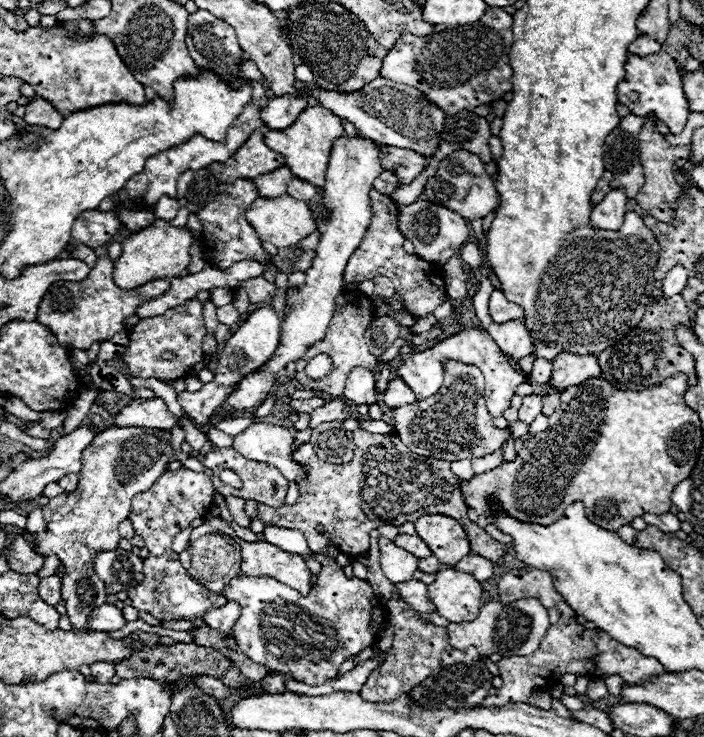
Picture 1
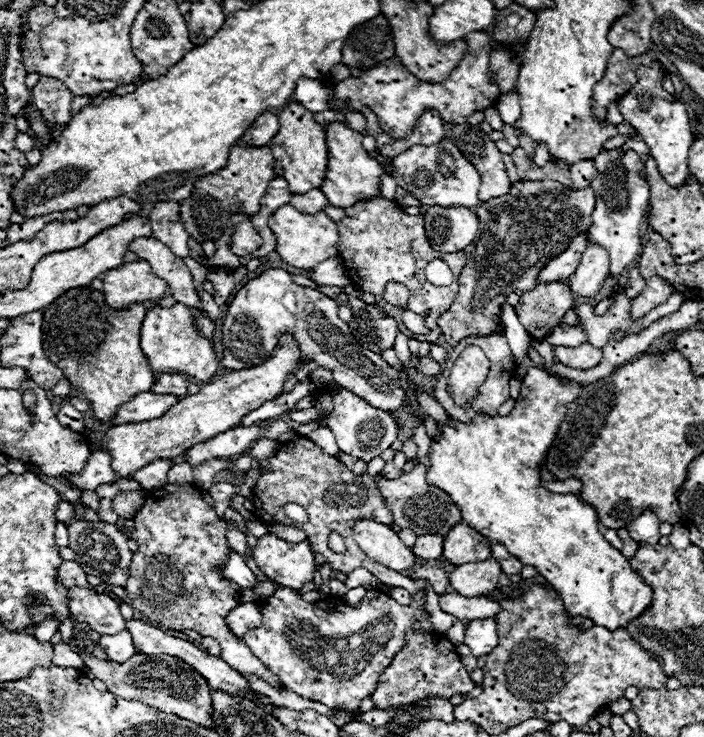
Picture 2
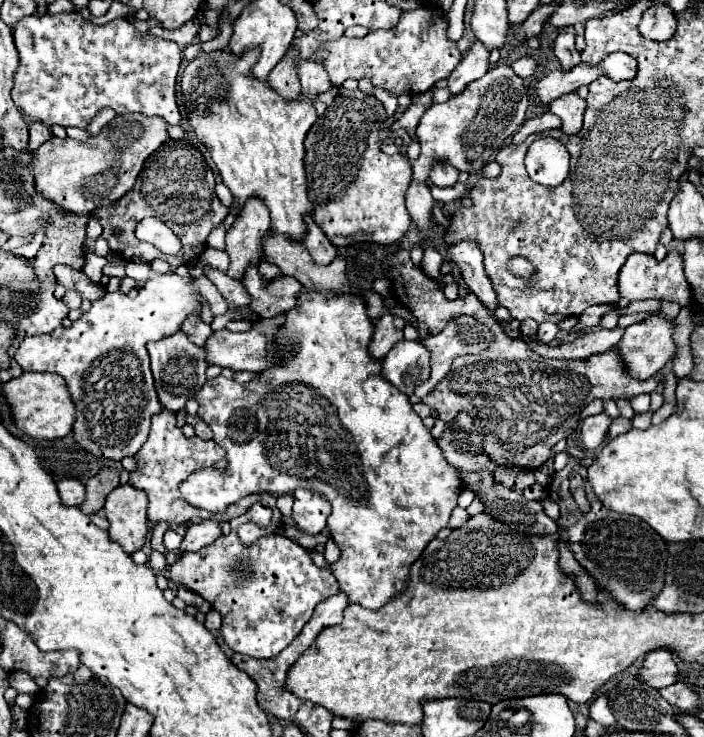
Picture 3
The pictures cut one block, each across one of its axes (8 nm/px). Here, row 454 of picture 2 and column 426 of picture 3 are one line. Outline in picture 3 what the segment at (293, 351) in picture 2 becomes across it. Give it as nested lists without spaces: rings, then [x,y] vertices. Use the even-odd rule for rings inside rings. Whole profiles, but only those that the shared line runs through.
[[[496,64],[480,80],[470,82],[466,90],[444,104],[432,104],[420,118],[416,136],[422,154],[412,162],[412,176],[420,182],[428,180],[430,166],[436,162],[450,162],[460,172],[478,174],[486,162],[494,160],[496,152],[512,138],[524,124],[528,108],[528,88],[508,64]]]

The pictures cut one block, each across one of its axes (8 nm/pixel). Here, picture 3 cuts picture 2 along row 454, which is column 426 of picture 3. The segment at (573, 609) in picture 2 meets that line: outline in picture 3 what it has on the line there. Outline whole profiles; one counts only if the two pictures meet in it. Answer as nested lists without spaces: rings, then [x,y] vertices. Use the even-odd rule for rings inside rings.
[[[302,292],[298,296],[298,304],[294,310],[286,312],[286,326],[278,332],[278,342],[294,342],[298,346],[298,354],[294,358],[286,360],[286,366],[278,366],[274,370],[264,370],[260,372],[252,382],[241,384],[233,379],[228,379],[219,375],[214,379],[207,380],[206,383],[196,392],[194,400],[200,404],[198,416],[210,426],[214,432],[214,442],[226,450],[228,456],[228,466],[224,470],[197,470],[193,472],[182,484],[179,490],[196,508],[204,508],[212,514],[224,512],[226,506],[234,504],[236,500],[248,496],[248,494],[258,494],[258,492],[268,492],[268,494],[288,494],[294,492],[296,488],[306,488],[322,494],[332,502],[332,514],[328,518],[328,528],[332,540],[338,544],[342,556],[338,562],[332,564],[332,574],[338,580],[340,592],[346,594],[348,602],[356,602],[362,608],[380,608],[386,602],[390,602],[398,592],[404,592],[408,586],[410,578],[410,566],[412,562],[422,554],[426,544],[438,534],[438,530],[448,526],[450,514],[458,504],[458,496],[462,492],[462,482],[460,482],[460,472],[446,462],[442,450],[438,448],[436,440],[432,438],[430,430],[422,424],[422,418],[412,410],[412,404],[408,402],[408,396],[402,394],[400,390],[394,390],[384,378],[382,378],[382,364],[380,360],[372,360],[368,354],[368,344],[374,334],[374,324],[366,314],[366,304],[360,296],[354,294],[344,294],[344,296],[334,296],[334,294],[320,294],[320,292]],[[400,444],[404,444],[404,450],[396,450]]]

